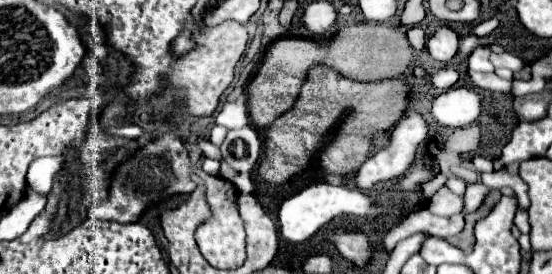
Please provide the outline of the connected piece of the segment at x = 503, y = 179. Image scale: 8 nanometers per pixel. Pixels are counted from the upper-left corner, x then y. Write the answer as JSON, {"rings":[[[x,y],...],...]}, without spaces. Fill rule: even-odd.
{"rings":[[[491,171],[491,173],[483,173],[481,175],[483,183],[489,189],[503,189],[503,187],[511,187],[519,199],[521,209],[527,211],[530,206],[529,195],[527,195],[527,183],[517,175],[517,173],[509,173],[509,171]]]}

